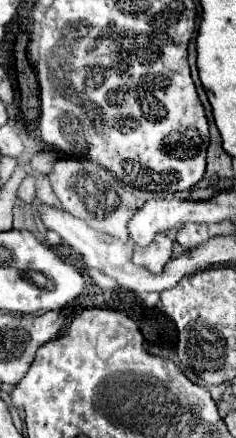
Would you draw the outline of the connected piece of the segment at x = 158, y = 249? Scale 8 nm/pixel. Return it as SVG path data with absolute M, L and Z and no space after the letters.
M158 234L152 244L146 248L134 248L132 262L136 266L144 266L146 270L158 274L166 266L166 262L172 258L172 240L166 234Z

